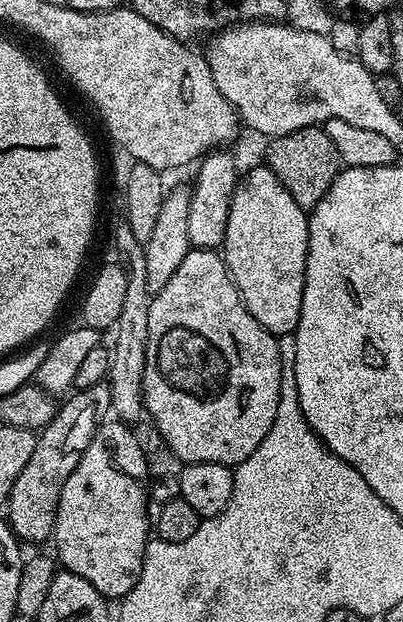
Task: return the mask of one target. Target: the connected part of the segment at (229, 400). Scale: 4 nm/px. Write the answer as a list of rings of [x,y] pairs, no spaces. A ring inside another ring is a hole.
[[[194,248],[176,266],[176,274],[168,278],[164,290],[153,293],[148,310],[148,346],[146,347],[146,361],[144,362],[144,382],[142,383],[142,403],[147,417],[154,419],[153,427],[166,440],[168,446],[179,459],[186,464],[196,462],[216,462],[227,466],[237,466],[264,442],[264,434],[272,430],[272,422],[276,418],[276,406],[280,402],[280,382],[282,381],[282,355],[278,349],[278,337],[273,336],[246,309],[242,297],[238,295],[238,288],[226,269],[225,259],[217,251],[209,248]]]

